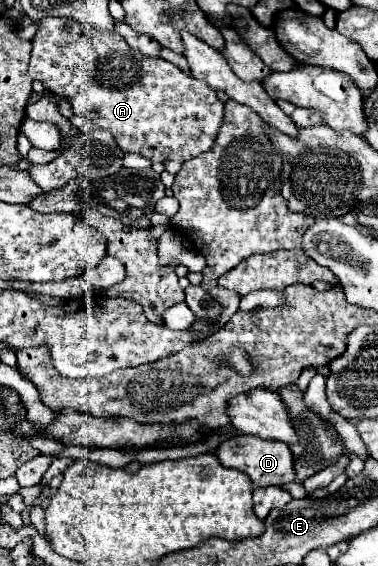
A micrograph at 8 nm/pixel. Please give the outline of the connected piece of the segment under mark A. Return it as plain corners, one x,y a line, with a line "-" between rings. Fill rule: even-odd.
41,18
37,22
37,34
33,36
31,44
33,52
29,62
29,76
43,82
49,92
67,96
75,114
85,116
99,128
109,130
123,152
141,154
151,162
185,162
213,146
223,118
223,102
207,82
193,78
179,66
159,56
143,56
141,50
133,50
125,38
113,30
93,30
91,26
81,26
69,18

